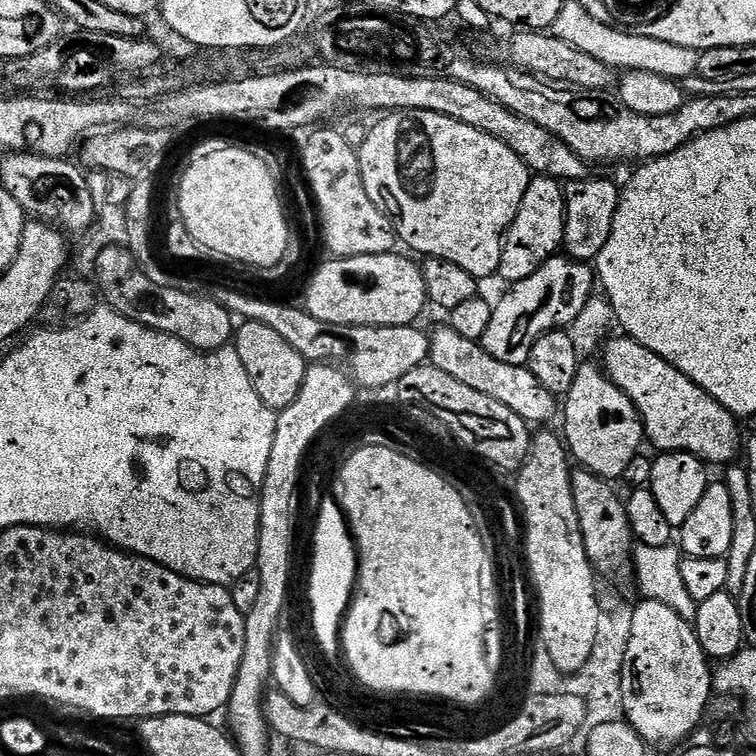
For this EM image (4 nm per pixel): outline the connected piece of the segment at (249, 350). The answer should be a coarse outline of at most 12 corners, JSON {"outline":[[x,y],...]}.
{"outline":[[253,320],[234,346],[254,394],[279,414],[309,365],[282,334]]}

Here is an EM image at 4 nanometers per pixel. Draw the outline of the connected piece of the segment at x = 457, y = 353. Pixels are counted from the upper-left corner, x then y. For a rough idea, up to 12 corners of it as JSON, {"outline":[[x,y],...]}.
{"outline":[[450,326],[431,330],[430,363],[510,406],[529,426],[558,397],[528,367],[490,358]]}

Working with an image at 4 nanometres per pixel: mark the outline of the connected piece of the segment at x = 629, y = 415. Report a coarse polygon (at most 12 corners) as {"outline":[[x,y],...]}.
{"outline":[[596,362],[563,397],[581,469],[623,477],[646,440],[640,411]]}

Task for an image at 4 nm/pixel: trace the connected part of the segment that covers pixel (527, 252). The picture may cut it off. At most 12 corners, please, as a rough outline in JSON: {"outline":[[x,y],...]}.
{"outline":[[533,175],[499,279],[530,278],[564,243],[564,184]]}

